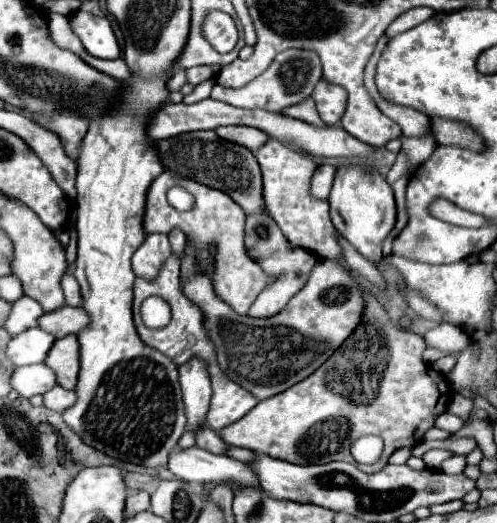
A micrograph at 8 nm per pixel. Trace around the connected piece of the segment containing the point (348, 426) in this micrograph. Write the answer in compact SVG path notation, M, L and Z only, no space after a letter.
M363 290L363 292L365 292L365 310L363 310L361 322L359 322L359 326L353 330L353 334L351 334L351 336L331 354L331 358L329 358L315 374L311 374L307 380L301 380L299 384L295 384L295 388L289 388L287 392L283 392L283 394L279 394L279 396L273 396L271 400L259 402L259 404L257 404L249 414L245 414L241 420L237 420L235 424L223 428L223 430L219 432L219 436L221 436L229 446L249 448L249 450L253 450L253 452L257 452L257 454L265 454L265 456L271 456L271 458L277 458L277 460L285 460L285 462L291 462L291 464L303 464L303 466L307 466L307 464L311 464L311 462L313 462L313 464L327 464L327 462L333 462L333 460L353 462L351 444L353 444L359 436L377 434L377 436L383 438L383 442L385 442L385 450L383 450L383 454L381 454L381 460L379 460L377 464L369 464L369 466L359 464L359 468L363 468L365 472L377 472L377 470L381 470L381 468L387 464L387 458L389 458L395 450L405 448L405 446L415 446L415 444L417 444L415 432L417 432L417 428L419 428L423 422L425 422L425 432L427 432L427 430L433 426L433 418L447 410L447 404L449 404L453 392L451 392L451 386L447 384L447 380L443 380L443 376L439 376L427 362L423 362L425 340L423 340L419 334L415 334L415 332L409 332L409 330L403 330L403 328L395 326L393 320L389 318L387 310L377 302L377 298L375 298L371 292L367 292L367 290Z

